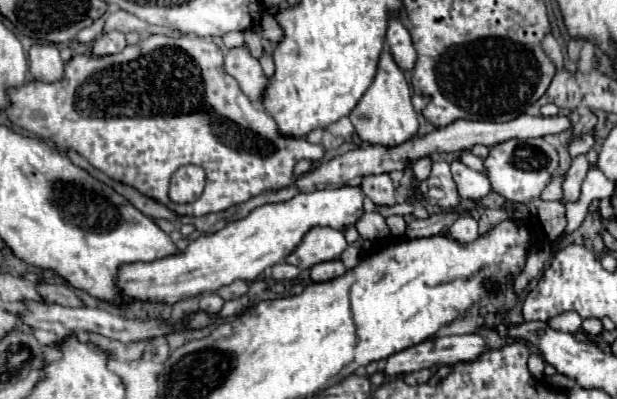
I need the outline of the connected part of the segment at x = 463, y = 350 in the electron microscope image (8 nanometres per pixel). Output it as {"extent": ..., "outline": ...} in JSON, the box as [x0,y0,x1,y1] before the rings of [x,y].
{"extent":[386,335,486,375],"outline":[[[456,335],[438,337],[394,353],[386,363],[386,375],[402,375],[420,369],[430,369],[434,365],[454,365],[458,361],[474,361],[482,351],[486,351],[484,339],[480,335]]]}

